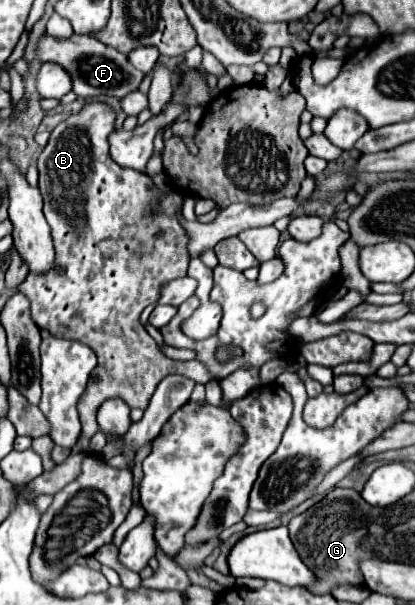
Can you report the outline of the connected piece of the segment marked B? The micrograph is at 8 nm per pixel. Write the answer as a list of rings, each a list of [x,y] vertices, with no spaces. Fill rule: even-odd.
[[[102,103],[86,105],[80,113],[70,115],[66,121],[62,121],[62,123],[52,131],[48,145],[42,149],[42,153],[38,155],[38,161],[36,161],[38,173],[40,173],[38,189],[40,189],[40,195],[42,195],[42,201],[44,201],[44,217],[46,217],[46,221],[48,221],[48,225],[50,225],[50,231],[52,231],[52,243],[54,243],[54,249],[56,249],[56,261],[54,261],[52,271],[48,271],[46,275],[28,275],[26,281],[18,287],[18,291],[24,293],[26,299],[30,301],[30,317],[32,317],[32,321],[34,321],[40,329],[48,329],[54,337],[60,337],[60,339],[72,339],[72,341],[80,341],[80,343],[82,343],[82,341],[84,341],[84,343],[90,343],[90,347],[94,349],[94,353],[96,353],[96,357],[98,357],[98,365],[94,367],[94,371],[92,371],[92,375],[90,375],[90,379],[88,379],[88,387],[86,387],[86,391],[84,391],[80,403],[76,405],[76,407],[78,407],[78,413],[80,413],[80,421],[82,421],[80,439],[78,439],[78,443],[76,443],[76,447],[72,447],[72,453],[70,453],[70,457],[68,457],[64,463],[56,465],[56,467],[54,467],[52,471],[48,471],[48,473],[44,471],[40,477],[36,477],[36,479],[30,483],[28,489],[34,491],[34,493],[38,493],[38,495],[56,495],[56,491],[64,489],[66,483],[70,483],[72,479],[76,479],[76,475],[80,475],[80,463],[84,461],[84,455],[90,455],[90,453],[92,453],[92,451],[88,451],[88,441],[90,441],[90,437],[98,431],[96,409],[100,407],[100,403],[102,403],[104,399],[108,399],[108,397],[118,397],[118,399],[124,399],[124,401],[128,403],[130,409],[144,409],[144,407],[148,407],[148,401],[150,401],[150,397],[152,397],[156,385],[158,385],[166,375],[170,375],[170,373],[180,373],[180,375],[190,377],[190,379],[194,379],[196,383],[202,383],[202,385],[206,385],[208,381],[212,381],[212,375],[208,375],[208,371],[204,369],[204,363],[200,363],[198,359],[194,359],[194,361],[174,361],[174,359],[168,359],[168,357],[160,351],[160,347],[156,345],[156,341],[148,335],[148,331],[138,323],[138,315],[144,311],[144,307],[150,305],[150,303],[156,303],[156,299],[160,297],[160,287],[162,287],[162,283],[168,283],[168,281],[172,281],[172,279],[178,279],[178,277],[184,277],[184,275],[186,275],[186,269],[188,269],[188,251],[186,251],[188,237],[186,237],[184,229],[180,227],[178,219],[174,217],[174,211],[176,211],[178,207],[182,207],[182,197],[180,197],[178,193],[170,191],[168,195],[164,195],[164,197],[160,199],[160,197],[158,197],[158,191],[154,189],[154,185],[152,185],[152,181],[150,181],[148,175],[144,175],[144,173],[140,173],[140,171],[132,171],[132,169],[128,169],[128,167],[120,167],[118,163],[114,163],[112,157],[110,157],[110,151],[108,151],[108,135],[110,135],[112,131],[114,131],[114,109],[110,109],[108,105],[102,105]],[[158,199],[160,199],[160,209],[162,209],[162,213],[156,215],[156,217],[150,217],[150,215],[148,215],[150,203],[154,203],[154,201],[158,201]]]

